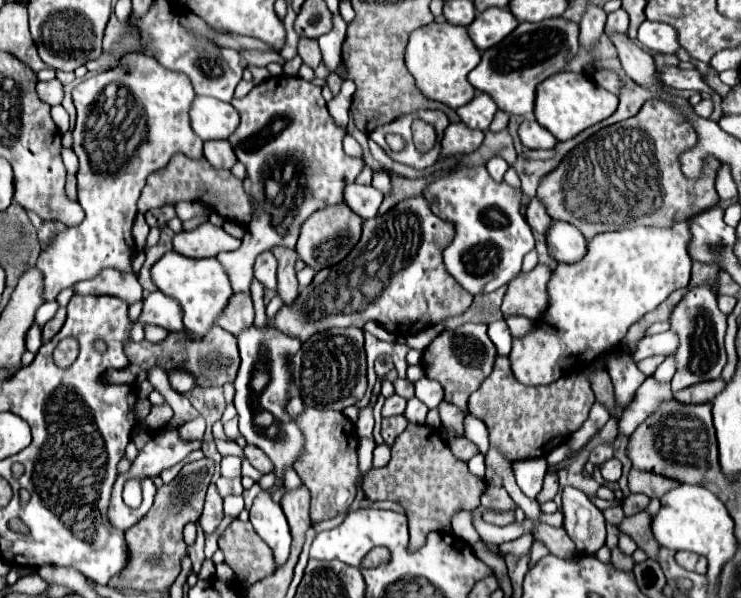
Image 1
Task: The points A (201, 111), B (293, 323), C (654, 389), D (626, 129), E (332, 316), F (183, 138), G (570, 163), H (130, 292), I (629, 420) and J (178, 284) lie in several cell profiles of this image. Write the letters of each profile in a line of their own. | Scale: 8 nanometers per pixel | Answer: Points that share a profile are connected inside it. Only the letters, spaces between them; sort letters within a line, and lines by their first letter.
A
B E
C I
D G
F
H
J

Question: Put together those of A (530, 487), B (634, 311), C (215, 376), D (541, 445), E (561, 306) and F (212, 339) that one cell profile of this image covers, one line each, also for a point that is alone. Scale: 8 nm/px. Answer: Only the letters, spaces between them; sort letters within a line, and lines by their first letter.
A
B E
C F
D

